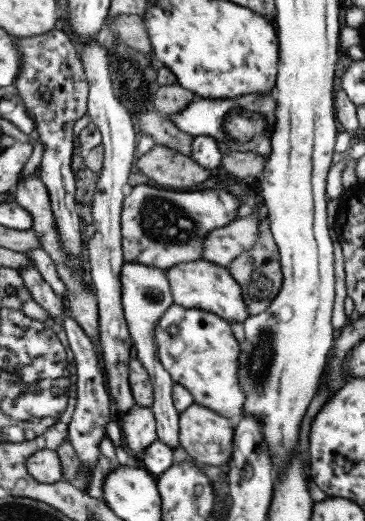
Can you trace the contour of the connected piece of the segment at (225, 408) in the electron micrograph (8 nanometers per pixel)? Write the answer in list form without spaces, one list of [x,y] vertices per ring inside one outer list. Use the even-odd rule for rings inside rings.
[[[173,304],[158,318],[154,337],[156,337],[158,359],[174,383],[184,386],[192,394],[194,404],[207,407],[228,419],[233,415],[244,415],[246,395],[242,391],[239,379],[241,347],[226,320],[209,311],[188,309]]]

